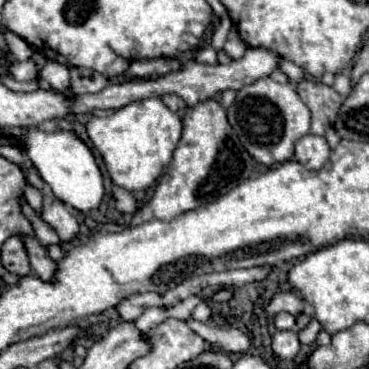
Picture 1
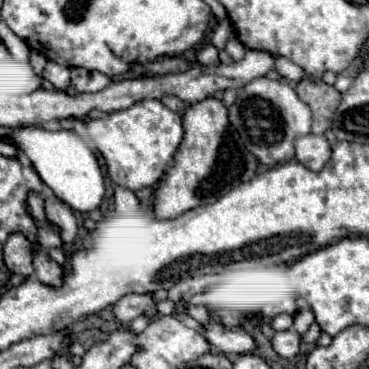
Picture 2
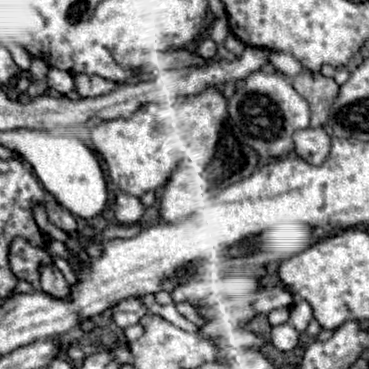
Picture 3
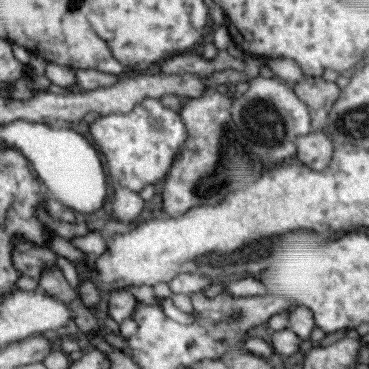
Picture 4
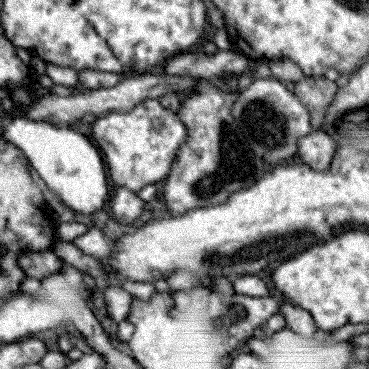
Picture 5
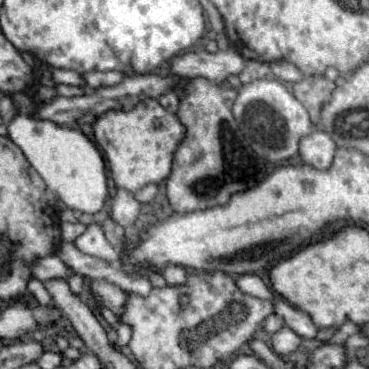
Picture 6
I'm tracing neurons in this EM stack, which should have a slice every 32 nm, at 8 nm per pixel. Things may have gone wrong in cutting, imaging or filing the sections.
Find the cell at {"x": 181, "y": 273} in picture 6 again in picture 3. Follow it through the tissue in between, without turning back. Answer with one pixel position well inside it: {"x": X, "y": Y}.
{"x": 195, "y": 292}

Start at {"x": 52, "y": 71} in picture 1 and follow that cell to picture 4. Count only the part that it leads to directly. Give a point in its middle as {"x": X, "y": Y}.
{"x": 65, "y": 77}

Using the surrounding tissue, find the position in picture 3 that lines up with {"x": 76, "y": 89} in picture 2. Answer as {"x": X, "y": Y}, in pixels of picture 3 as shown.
{"x": 78, "y": 95}

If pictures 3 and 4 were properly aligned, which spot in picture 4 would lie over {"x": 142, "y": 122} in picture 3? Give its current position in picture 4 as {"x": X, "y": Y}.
{"x": 140, "y": 117}

